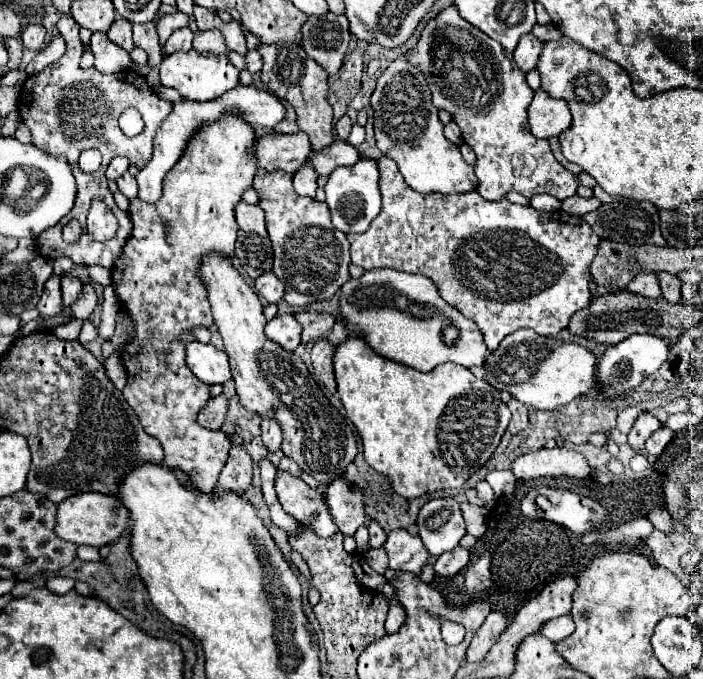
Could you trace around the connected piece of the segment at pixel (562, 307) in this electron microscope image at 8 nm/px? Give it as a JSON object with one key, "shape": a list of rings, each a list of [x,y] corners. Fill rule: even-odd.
{"shape":[[[381,156],[381,194],[383,208],[363,234],[347,234],[351,262],[365,270],[393,268],[409,274],[431,278],[441,298],[473,320],[485,340],[487,350],[495,350],[499,342],[519,328],[531,328],[541,336],[561,332],[573,312],[587,308],[589,296],[589,264],[595,258],[601,238],[585,224],[583,218],[559,212],[539,212],[533,206],[511,204],[509,200],[487,202],[475,190],[465,194],[431,194],[423,196],[407,188],[397,164]],[[473,238],[473,246],[463,246]]]}

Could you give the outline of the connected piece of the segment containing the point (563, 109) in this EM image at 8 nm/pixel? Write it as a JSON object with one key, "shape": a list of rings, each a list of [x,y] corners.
{"shape":[[[543,88],[535,90],[533,102],[529,106],[529,126],[537,138],[559,136],[571,124],[571,114],[567,102],[551,98]]]}

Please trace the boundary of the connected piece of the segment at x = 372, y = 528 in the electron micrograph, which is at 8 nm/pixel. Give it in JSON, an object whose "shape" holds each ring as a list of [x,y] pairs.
{"shape":[[[373,520],[369,522],[369,546],[371,548],[379,548],[379,546],[383,546],[385,544],[385,540],[387,540],[387,534],[383,532],[383,528],[379,526],[379,524],[375,524]]]}

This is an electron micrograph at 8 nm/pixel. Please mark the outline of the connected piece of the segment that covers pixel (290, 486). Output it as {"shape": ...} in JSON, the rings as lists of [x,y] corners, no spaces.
{"shape":[[[279,472],[275,490],[283,510],[293,516],[299,524],[311,528],[317,536],[331,538],[339,532],[337,524],[333,522],[333,516],[327,510],[325,498],[311,490],[303,480],[287,472]]]}

